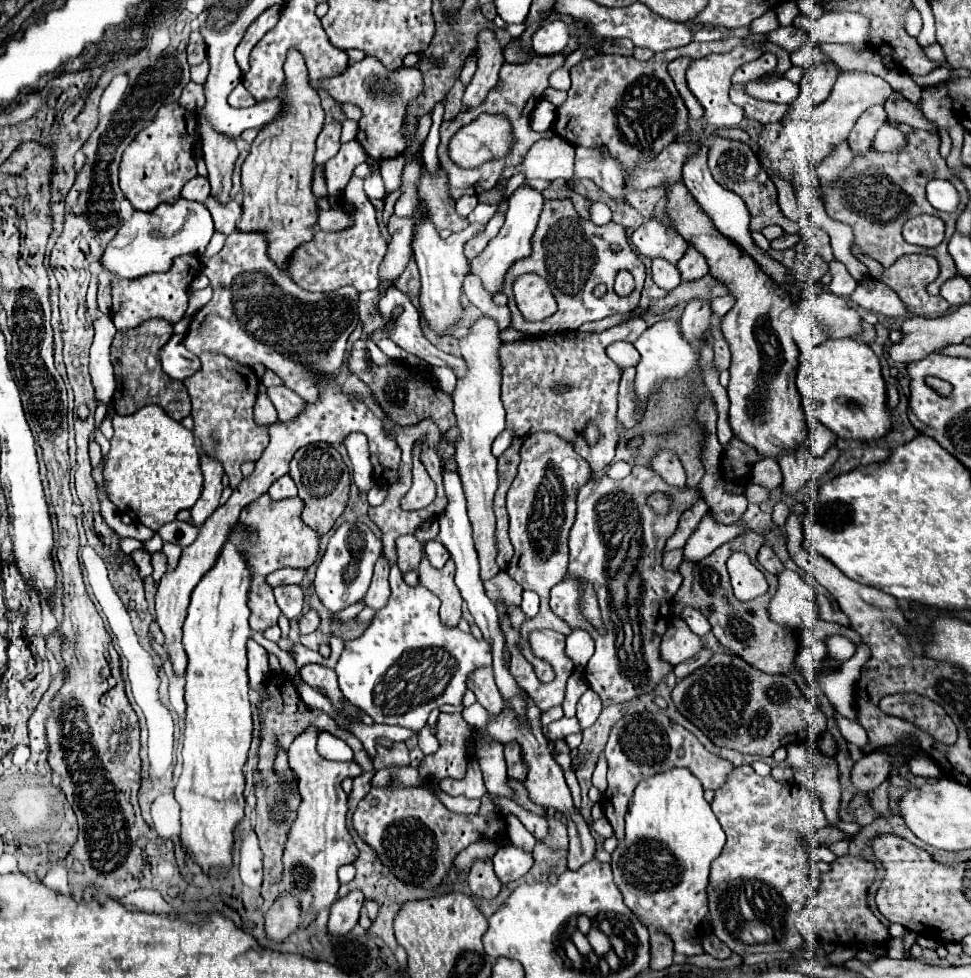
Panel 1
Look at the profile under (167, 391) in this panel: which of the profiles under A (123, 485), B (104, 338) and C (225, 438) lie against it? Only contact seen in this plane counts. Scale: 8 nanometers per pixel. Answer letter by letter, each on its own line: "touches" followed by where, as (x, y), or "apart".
A: touches (141, 408)
B: touches (112, 365)
C: touches (189, 397)

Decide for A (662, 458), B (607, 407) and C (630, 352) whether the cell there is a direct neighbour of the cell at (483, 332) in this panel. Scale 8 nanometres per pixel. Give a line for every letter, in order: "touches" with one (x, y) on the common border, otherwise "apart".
A: apart
B: touches (494, 515)
C: apart

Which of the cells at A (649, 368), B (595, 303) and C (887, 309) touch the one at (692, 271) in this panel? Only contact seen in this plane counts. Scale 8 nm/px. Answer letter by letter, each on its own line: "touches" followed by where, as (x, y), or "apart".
A: apart
B: apart
C: apart

